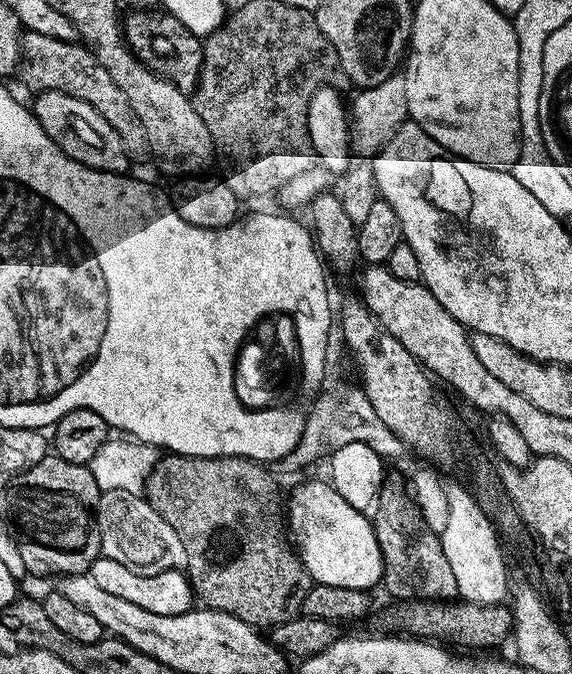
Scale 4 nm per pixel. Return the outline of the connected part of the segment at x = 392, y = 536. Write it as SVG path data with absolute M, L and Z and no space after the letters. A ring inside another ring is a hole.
M389 475L385 479L383 486L380 487L380 494L378 497L378 505L380 509L377 510L376 516L371 517L372 529L376 531L376 537L378 538L378 546L382 550L382 562L384 563L384 579L382 581L382 588L392 595L393 601L399 602L401 600L454 600L458 596L458 581L454 578L454 570L450 570L450 562L446 562L446 550L442 550L442 542L440 541L439 535L433 532L429 528L428 523L422 518L420 508L417 507L415 501L412 499L409 489L406 487L406 480L400 476Z

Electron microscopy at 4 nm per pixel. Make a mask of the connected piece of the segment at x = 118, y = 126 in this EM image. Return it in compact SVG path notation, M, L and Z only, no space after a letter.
M25 31L20 38L20 55L19 79L24 79L33 88L33 93L65 92L74 98L82 98L82 102L90 102L90 106L94 106L94 110L98 110L98 114L102 114L102 118L106 118L123 139L123 149L131 163L149 157L148 139L141 119L134 113L126 94L114 86L114 78L110 78L106 66L98 63L83 43L46 38L46 34Z

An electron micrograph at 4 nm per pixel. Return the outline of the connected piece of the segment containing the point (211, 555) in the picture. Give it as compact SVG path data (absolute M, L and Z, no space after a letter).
M164 454L156 461L152 473L144 483L143 495L150 506L170 522L170 526L178 534L182 542L182 550L186 550L186 572L192 582L192 591L198 597L201 605L216 608L219 612L229 612L238 618L242 618L247 624L261 630L271 629L273 624L290 622L303 613L303 600L314 585L312 575L304 569L304 563L300 561L297 549L290 539L289 529L286 527L286 504L280 500L280 484L267 472L265 465L258 460L248 460L245 456L177 456Z

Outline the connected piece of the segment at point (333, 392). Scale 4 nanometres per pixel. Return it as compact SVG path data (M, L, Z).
M325 383L319 389L320 397L316 400L316 405L312 408L312 413L307 413L302 438L298 438L298 446L290 450L290 454L283 457L282 464L285 464L290 471L296 472L299 468L308 468L323 452L338 450L350 442L362 442L368 444L370 450L377 452L382 458L388 456L400 456L406 452L406 445L399 440L378 418L374 406L370 406L370 398L366 398L363 387L347 388L344 384Z

